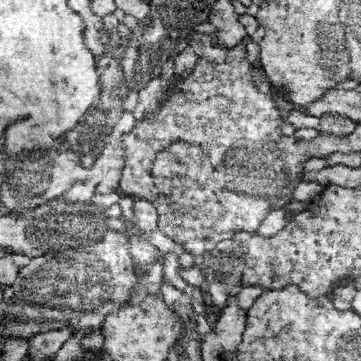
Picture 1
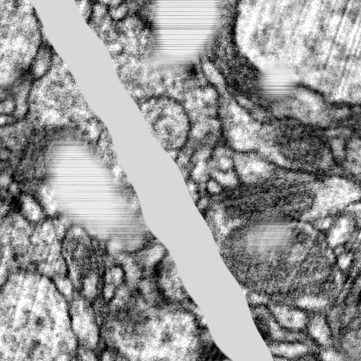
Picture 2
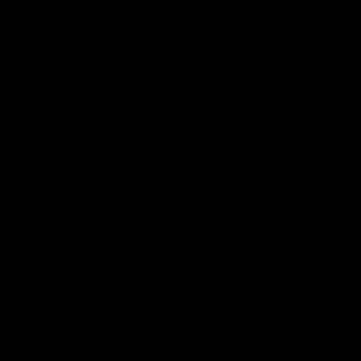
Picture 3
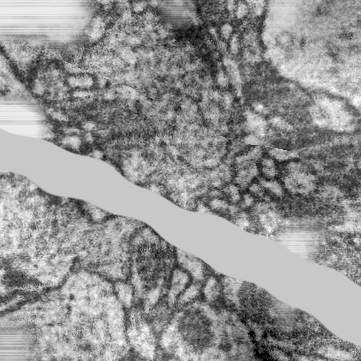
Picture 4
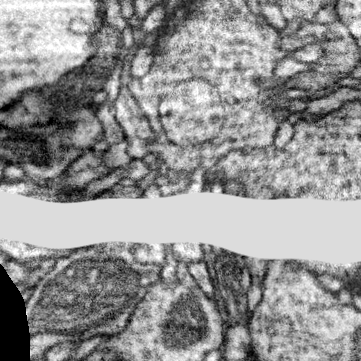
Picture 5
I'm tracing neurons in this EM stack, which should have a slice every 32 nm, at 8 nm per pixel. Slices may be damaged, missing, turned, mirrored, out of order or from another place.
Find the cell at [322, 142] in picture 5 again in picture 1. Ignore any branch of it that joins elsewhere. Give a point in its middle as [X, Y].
[317, 246]

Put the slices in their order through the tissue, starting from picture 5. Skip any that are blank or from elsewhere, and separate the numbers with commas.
5, 4, 2, 1

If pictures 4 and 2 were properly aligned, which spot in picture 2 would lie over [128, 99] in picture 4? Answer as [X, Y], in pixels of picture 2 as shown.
[48, 124]

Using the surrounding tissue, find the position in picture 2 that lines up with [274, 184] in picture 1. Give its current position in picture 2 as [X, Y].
[31, 170]

